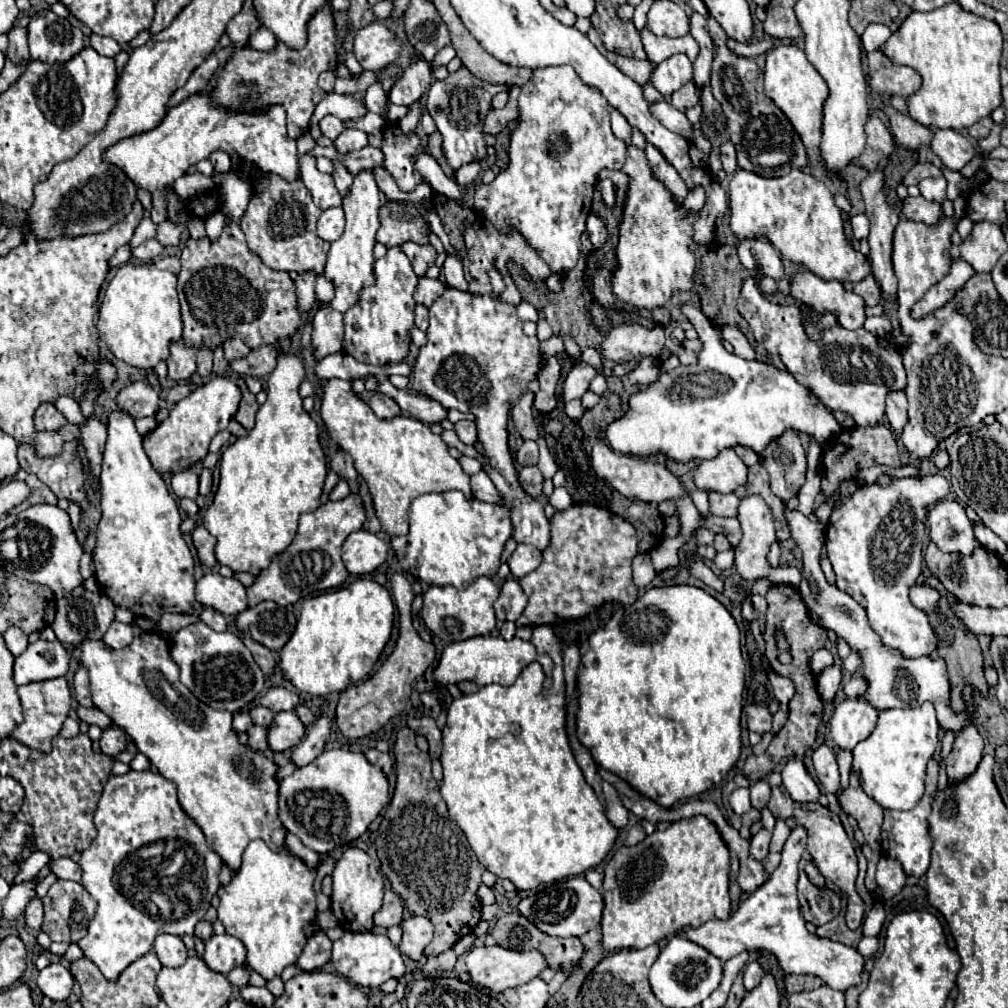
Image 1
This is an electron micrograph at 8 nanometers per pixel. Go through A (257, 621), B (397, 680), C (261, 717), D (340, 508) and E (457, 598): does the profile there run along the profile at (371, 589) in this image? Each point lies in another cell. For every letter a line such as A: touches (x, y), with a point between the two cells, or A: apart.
A: touches (290, 636)
B: touches (355, 682)
C: apart
D: touches (325, 590)
E: apart

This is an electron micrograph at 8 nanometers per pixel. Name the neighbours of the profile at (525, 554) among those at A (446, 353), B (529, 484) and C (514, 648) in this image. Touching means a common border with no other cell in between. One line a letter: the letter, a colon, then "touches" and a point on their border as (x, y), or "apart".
A: touches (531, 544)
B: apart
C: apart

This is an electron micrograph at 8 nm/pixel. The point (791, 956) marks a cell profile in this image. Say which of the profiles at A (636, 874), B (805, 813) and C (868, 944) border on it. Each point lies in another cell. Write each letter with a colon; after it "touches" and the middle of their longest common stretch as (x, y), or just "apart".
A: touches (702, 924)
B: touches (807, 835)
C: touches (860, 953)

